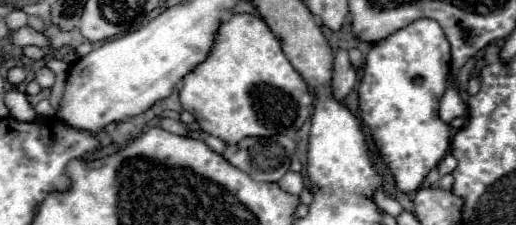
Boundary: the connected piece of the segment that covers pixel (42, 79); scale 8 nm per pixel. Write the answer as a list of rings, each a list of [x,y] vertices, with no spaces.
[[[42,67],[42,69],[36,71],[34,81],[36,81],[40,87],[52,87],[52,85],[54,85],[54,73],[52,73],[48,67]]]

